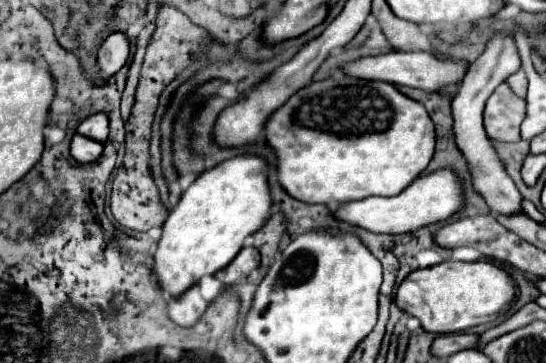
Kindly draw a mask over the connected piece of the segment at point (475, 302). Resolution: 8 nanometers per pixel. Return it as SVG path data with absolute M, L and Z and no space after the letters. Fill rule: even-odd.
M443 261L443 263L427 267L427 269L417 269L403 279L403 283L399 285L397 295L395 295L395 303L401 311L405 311L411 317L417 317L425 331L437 333L437 335L457 333L457 331L465 331L475 325L493 323L499 315L509 311L513 301L515 301L515 281L511 279L509 273L505 273L501 267L497 267L489 261L473 261L473 263Z

